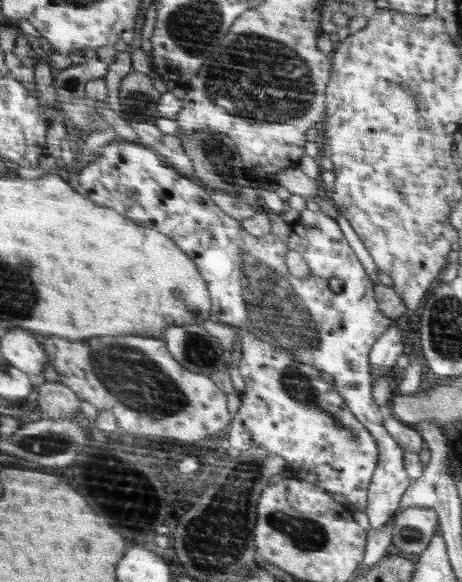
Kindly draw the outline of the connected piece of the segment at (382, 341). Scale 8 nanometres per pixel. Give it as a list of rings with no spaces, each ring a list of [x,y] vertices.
[[[393,323],[383,336],[376,341],[371,350],[372,381],[377,381],[381,375],[389,377],[399,356],[405,352],[405,338],[401,334],[401,326]]]

